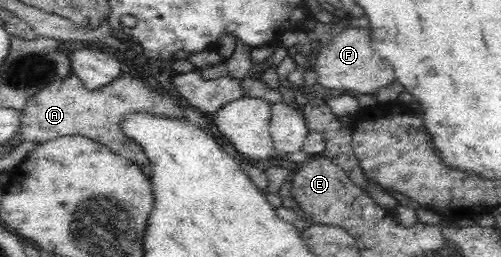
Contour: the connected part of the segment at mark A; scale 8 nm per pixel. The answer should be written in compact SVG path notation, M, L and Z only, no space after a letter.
M68 76L68 79L53 81L30 98L22 115L16 141L42 143L56 137L84 136L109 147L112 153L138 163L140 169L148 175L147 155L140 144L136 144L132 137L127 137L119 129L120 121L134 112L156 113L158 116L171 117L172 120L181 120L186 115L186 105L182 108L182 105L176 104L174 97L151 89L141 77L119 77L100 89L89 90L78 77Z

